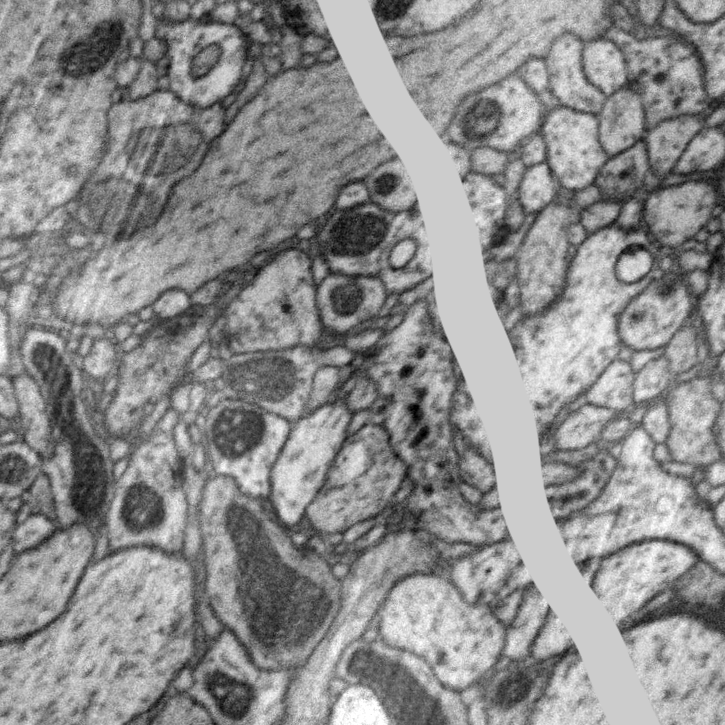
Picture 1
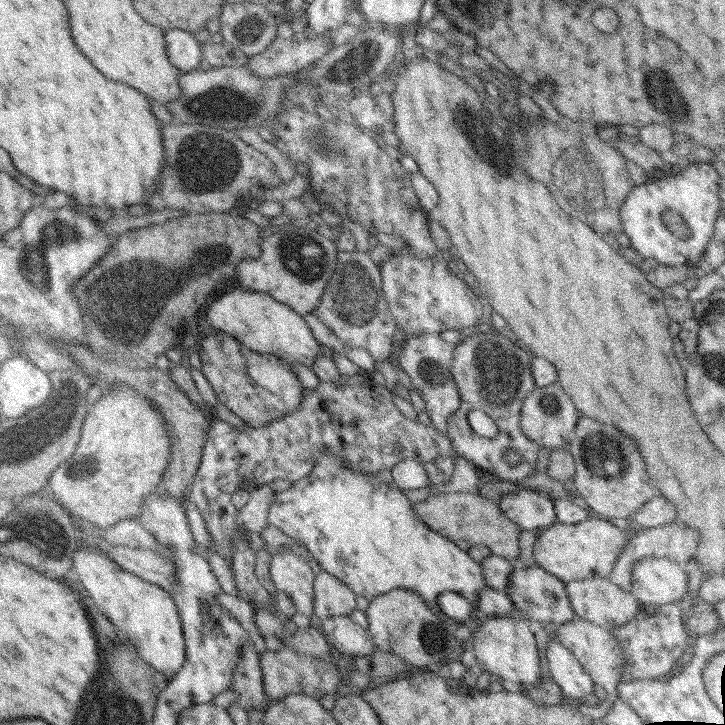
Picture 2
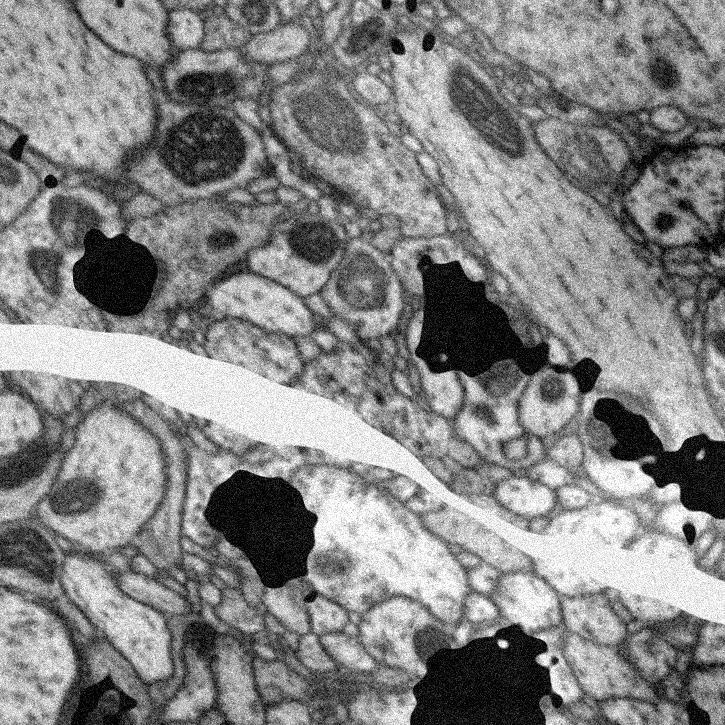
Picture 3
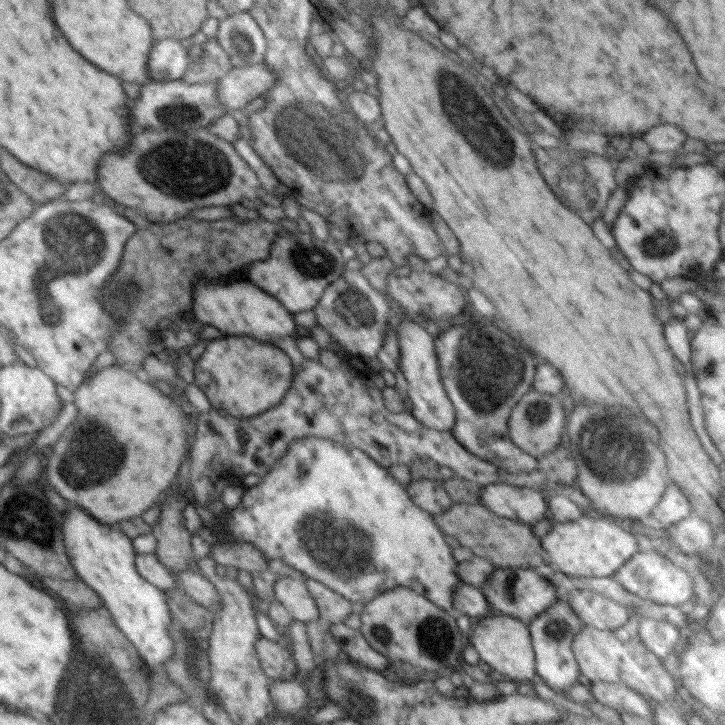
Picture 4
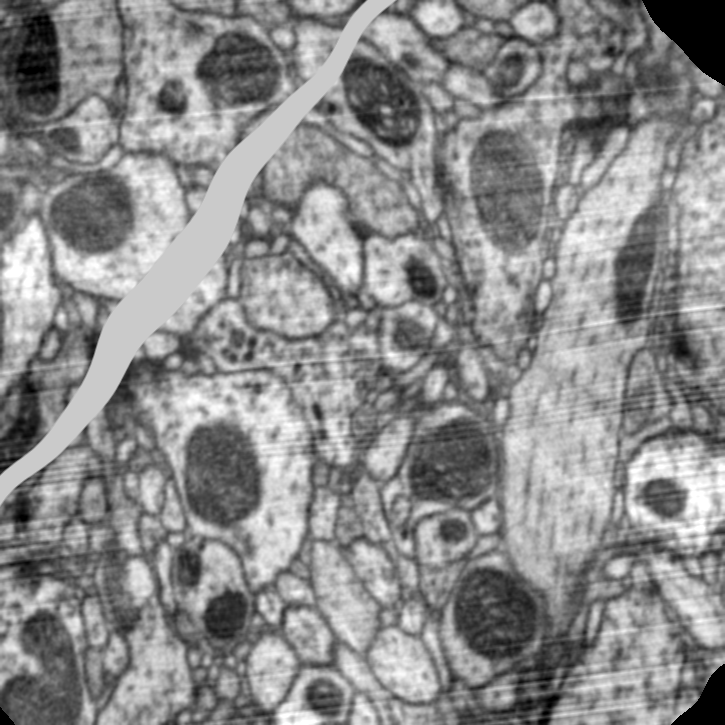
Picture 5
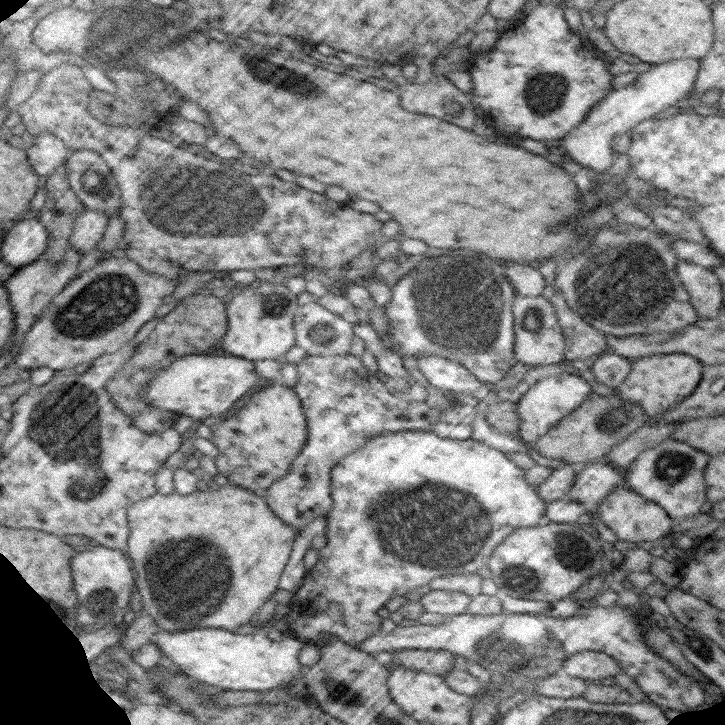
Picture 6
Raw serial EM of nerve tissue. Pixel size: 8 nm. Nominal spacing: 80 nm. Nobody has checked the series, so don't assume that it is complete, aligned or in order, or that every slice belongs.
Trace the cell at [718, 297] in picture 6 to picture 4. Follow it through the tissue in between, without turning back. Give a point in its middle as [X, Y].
[675, 506]

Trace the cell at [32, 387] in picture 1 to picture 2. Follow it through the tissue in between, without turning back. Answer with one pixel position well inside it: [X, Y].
[283, 58]

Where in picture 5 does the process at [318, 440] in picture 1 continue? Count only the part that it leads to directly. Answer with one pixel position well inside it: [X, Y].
[322, 225]

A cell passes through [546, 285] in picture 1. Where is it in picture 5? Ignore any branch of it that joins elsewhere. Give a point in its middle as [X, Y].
[351, 614]

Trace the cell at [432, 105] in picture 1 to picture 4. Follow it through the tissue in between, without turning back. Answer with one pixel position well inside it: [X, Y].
[540, 266]

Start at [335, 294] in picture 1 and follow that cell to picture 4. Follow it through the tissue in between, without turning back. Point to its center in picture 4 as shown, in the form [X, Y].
[430, 405]

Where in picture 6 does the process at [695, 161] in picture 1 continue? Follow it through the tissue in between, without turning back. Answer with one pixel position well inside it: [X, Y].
[671, 474]

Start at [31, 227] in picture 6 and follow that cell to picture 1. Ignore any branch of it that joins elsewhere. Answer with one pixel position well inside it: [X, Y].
[35, 530]

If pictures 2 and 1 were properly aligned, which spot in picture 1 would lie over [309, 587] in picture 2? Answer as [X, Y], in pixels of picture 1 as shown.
[604, 414]

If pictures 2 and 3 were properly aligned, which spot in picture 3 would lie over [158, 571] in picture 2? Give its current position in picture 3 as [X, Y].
[150, 593]

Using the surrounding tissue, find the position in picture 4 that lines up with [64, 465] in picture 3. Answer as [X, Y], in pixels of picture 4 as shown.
[76, 432]

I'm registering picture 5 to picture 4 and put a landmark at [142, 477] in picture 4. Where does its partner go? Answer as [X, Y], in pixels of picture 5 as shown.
[108, 267]

